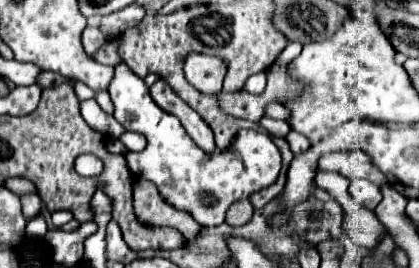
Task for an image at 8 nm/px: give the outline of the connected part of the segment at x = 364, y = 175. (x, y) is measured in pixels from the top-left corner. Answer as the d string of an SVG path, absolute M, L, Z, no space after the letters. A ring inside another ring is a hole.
M364 151L322 155L318 159L318 169L340 173L348 179L366 179L372 183L384 183L384 175L370 163L370 159Z

